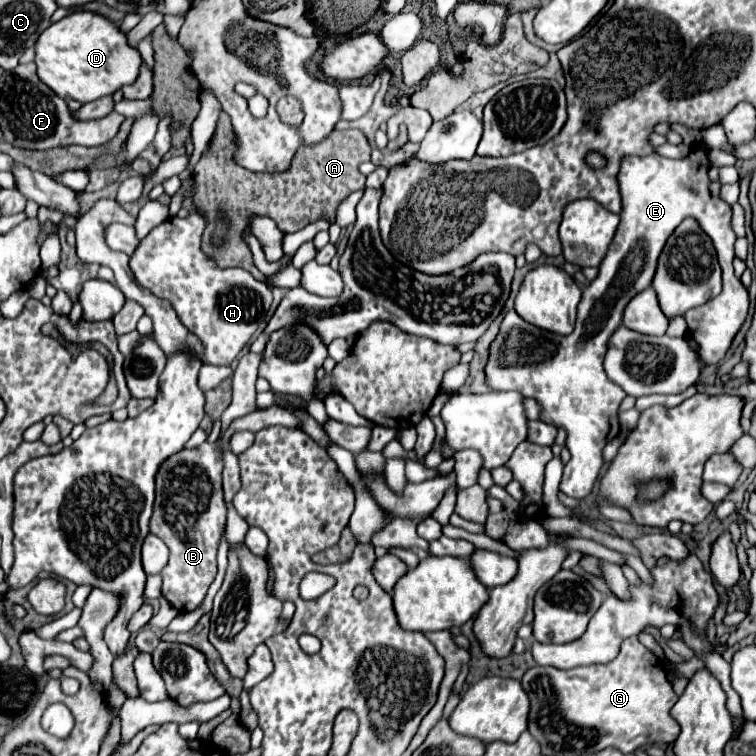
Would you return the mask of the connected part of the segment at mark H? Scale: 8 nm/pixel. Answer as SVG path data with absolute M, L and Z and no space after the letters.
M192 212L188 218L168 218L156 228L150 230L150 234L140 242L138 250L130 258L130 268L136 276L136 280L148 288L154 296L164 298L172 304L182 324L194 332L202 340L202 362L204 364L216 364L216 366L230 366L242 348L250 342L254 332L258 330L260 322L270 310L272 304L272 290L258 282L250 272L244 268L214 268L214 264L202 254L202 216L198 212Z

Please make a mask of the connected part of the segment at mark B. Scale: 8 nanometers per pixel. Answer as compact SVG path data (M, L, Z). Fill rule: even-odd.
M270 406L266 410L256 410L256 412L250 412L246 416L232 420L232 424L222 434L222 438L218 438L214 442L204 442L200 448L192 448L192 450L184 448L162 462L162 468L158 470L158 476L156 476L156 502L154 502L154 512L150 518L150 532L156 534L160 540L164 540L164 544L170 548L170 560L168 560L166 568L160 572L160 576L162 576L162 596L170 604L174 604L174 608L194 610L202 602L208 586L212 584L212 580L216 576L216 552L218 552L224 522L226 522L226 506L224 506L224 498L222 498L222 450L230 448L230 436L234 436L234 432L262 430L262 428L274 426L274 424L298 428L296 416L292 416L284 408Z

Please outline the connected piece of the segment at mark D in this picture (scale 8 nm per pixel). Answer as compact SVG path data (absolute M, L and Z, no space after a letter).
M72 12L60 22L46 28L36 44L36 58L40 80L58 96L68 96L78 102L112 96L138 78L142 56L130 48L126 34L108 18L94 12Z

